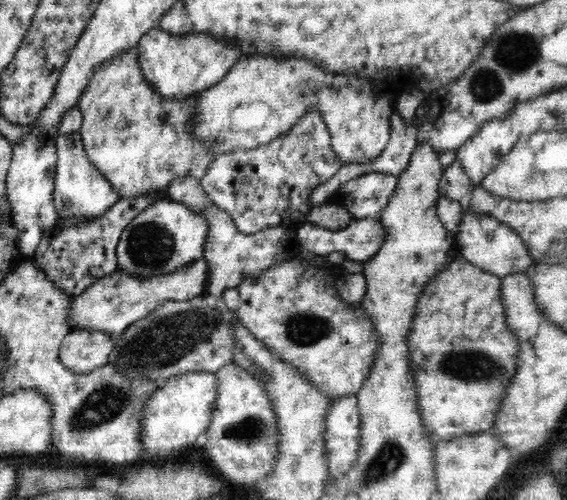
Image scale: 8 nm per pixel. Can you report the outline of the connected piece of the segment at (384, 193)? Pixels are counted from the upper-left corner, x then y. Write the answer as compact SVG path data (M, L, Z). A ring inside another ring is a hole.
M365 173L338 187L332 201L344 206L353 218L378 218L390 202L397 181L389 173Z

